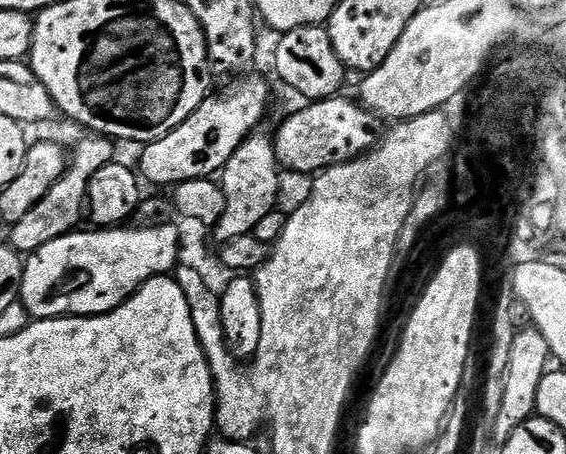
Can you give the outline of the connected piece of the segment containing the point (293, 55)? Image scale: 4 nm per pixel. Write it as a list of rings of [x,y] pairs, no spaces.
[[[306,25],[282,34],[279,38],[273,68],[291,89],[296,89],[308,102],[325,101],[340,92],[345,66],[331,42],[330,32],[322,25]]]

